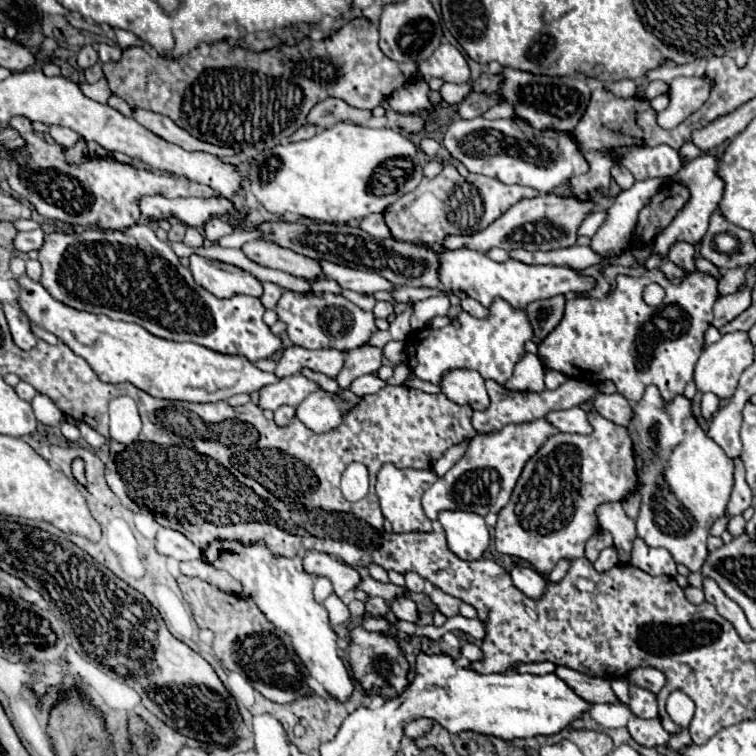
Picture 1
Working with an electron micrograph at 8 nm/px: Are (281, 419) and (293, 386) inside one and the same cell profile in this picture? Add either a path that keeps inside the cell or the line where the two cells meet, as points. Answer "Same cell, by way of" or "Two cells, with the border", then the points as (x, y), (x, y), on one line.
Two cells, with the border (272, 413), (275, 410), (277, 410), (277, 408), (280, 408), (284, 405), (296, 407)

